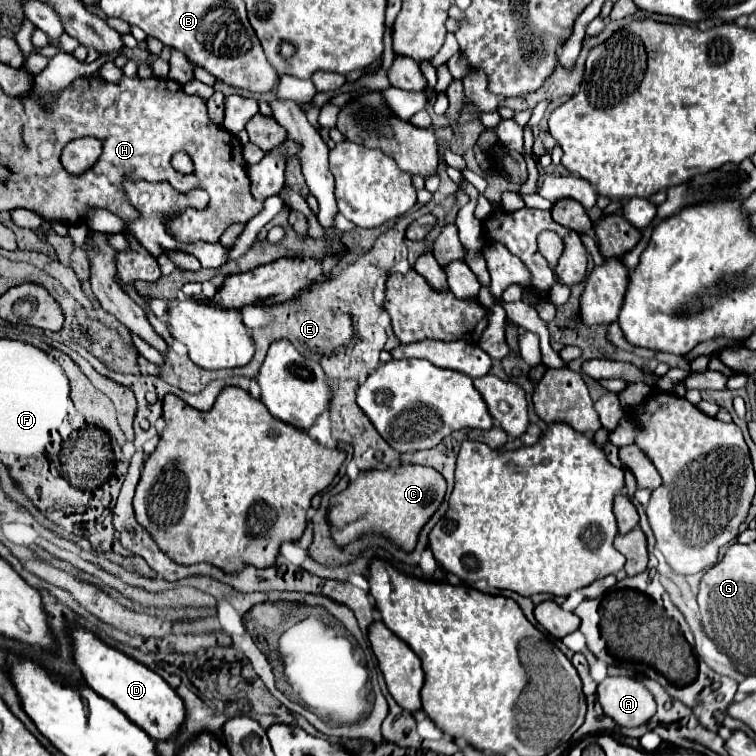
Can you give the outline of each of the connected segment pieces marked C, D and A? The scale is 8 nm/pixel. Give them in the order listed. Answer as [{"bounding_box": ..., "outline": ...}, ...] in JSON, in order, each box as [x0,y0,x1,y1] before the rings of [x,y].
[{"bounding_box":[327,465,445,553],"outline":[[[399,465],[385,471],[365,471],[355,483],[331,499],[327,515],[331,539],[339,549],[343,549],[367,533],[377,533],[409,553],[415,549],[421,527],[441,505],[445,487],[445,479],[433,467]]]},{"bounding_box":[71,625,187,741],"outline":[[[73,625],[71,637],[75,663],[83,671],[85,681],[93,691],[97,691],[103,699],[113,701],[113,705],[119,707],[135,725],[143,727],[143,731],[147,731],[151,739],[171,741],[177,737],[179,729],[187,719],[185,703],[157,673],[153,673],[143,663],[137,663],[135,659],[123,655],[121,651],[107,647],[103,641],[83,631],[81,627]]]},{"bounding_box":[597,677,655,727],"outline":[[[607,677],[597,687],[597,701],[603,713],[619,727],[639,727],[655,715],[653,695],[631,677]]]}]

